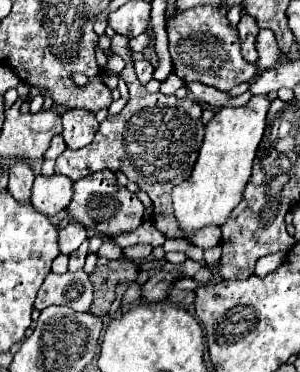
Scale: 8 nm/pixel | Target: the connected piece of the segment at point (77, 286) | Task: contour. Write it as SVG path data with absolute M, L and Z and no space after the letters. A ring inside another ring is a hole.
M83 270L65 274L49 272L43 286L39 288L33 308L43 310L51 304L71 306L77 312L89 312L93 306L93 282Z

